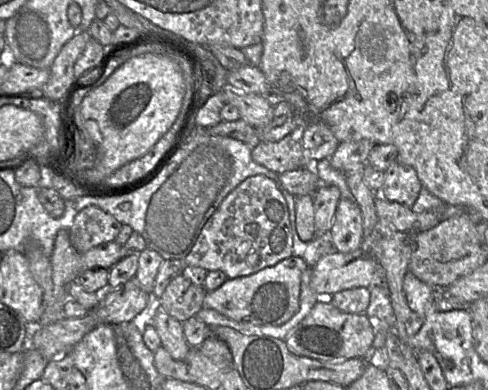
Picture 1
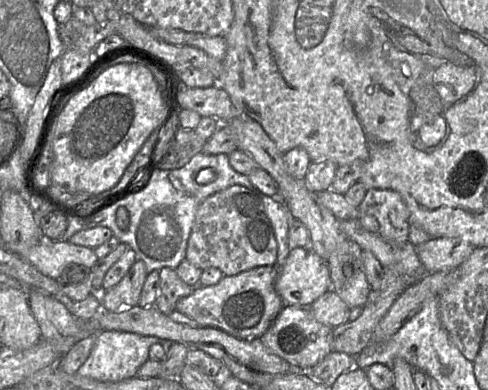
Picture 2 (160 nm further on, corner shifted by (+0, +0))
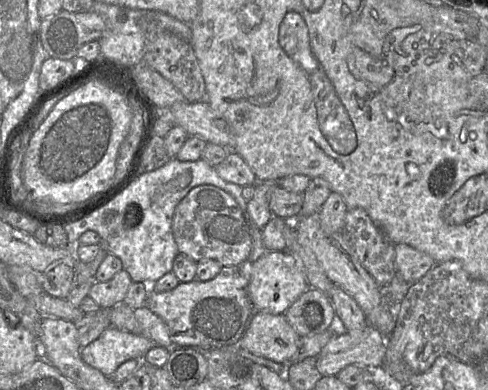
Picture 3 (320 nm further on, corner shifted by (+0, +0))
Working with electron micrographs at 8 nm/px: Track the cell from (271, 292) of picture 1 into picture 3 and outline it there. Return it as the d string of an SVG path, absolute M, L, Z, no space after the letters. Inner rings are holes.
M225 266L211 280L182 283L166 292L153 292L146 306L166 324L176 348L189 346L195 350L211 351L228 345L238 345L252 316L256 312L247 293L248 271L242 267Z

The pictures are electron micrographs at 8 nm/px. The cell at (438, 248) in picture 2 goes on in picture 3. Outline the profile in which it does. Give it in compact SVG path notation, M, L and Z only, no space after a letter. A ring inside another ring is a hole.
M407 244L395 246L396 274L411 284L420 280L436 264L437 262L429 255Z

